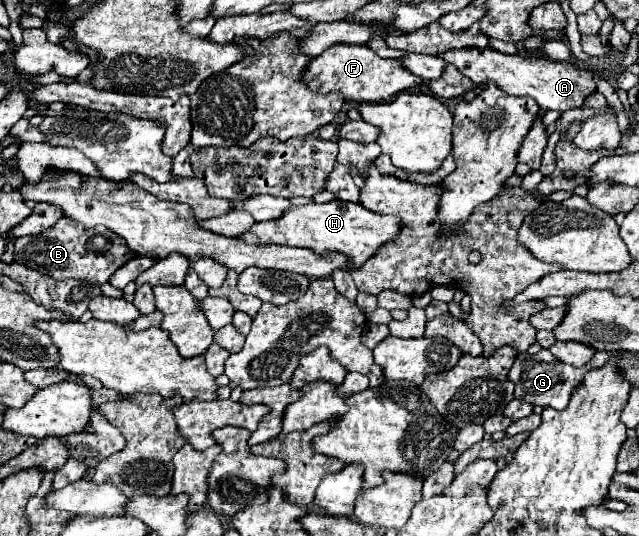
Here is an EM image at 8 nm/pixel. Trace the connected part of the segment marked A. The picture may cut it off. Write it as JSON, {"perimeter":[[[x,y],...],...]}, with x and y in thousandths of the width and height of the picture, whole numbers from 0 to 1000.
{"perimeter":[[[729,90],[717,97],[692,97],[692,104],[685,108],[698,112],[701,119],[710,119],[742,157],[776,153],[776,160],[789,168],[792,175],[829,179],[851,205],[886,209],[892,201],[908,201],[914,183],[933,168],[926,134],[889,116],[867,116],[858,108],[836,108],[836,104],[814,104],[814,101],[786,101],[773,90],[757,90],[754,97],[748,97],[745,90]]]}

